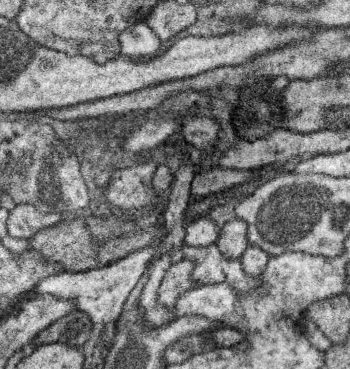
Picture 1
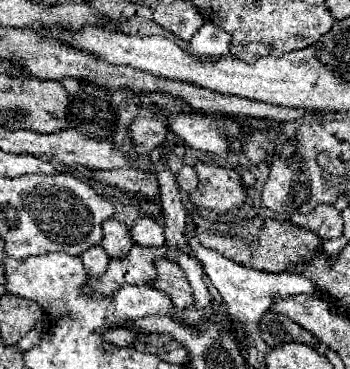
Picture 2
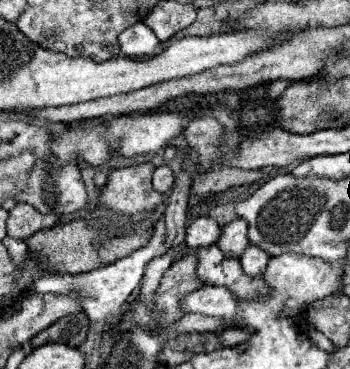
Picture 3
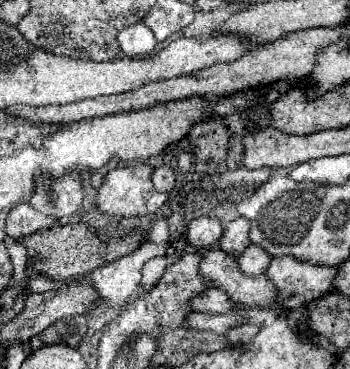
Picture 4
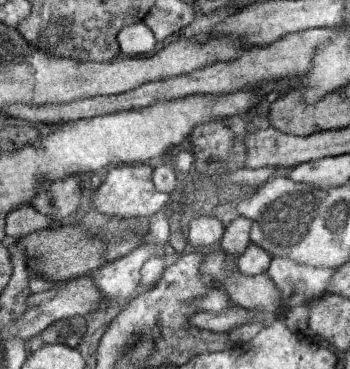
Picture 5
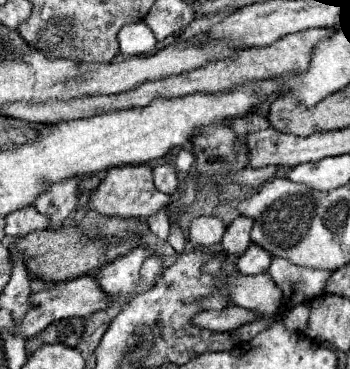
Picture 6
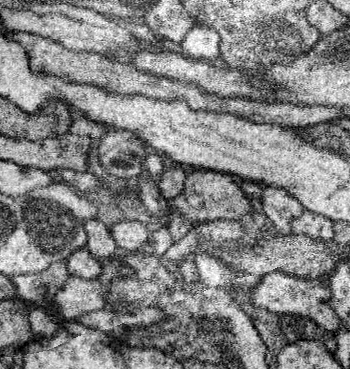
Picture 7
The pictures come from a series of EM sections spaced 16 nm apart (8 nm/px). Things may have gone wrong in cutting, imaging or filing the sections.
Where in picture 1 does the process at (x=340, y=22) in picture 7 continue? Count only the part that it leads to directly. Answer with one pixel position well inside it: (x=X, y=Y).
(x=7, y=1)

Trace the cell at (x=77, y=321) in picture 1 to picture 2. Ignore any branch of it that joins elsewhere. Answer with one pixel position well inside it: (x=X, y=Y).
(x=276, y=330)

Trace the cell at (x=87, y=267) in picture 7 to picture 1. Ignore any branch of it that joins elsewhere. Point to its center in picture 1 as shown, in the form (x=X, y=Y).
(x=253, y=260)

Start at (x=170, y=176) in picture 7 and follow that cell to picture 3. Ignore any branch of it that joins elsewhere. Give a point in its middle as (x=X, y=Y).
(x=162, y=180)

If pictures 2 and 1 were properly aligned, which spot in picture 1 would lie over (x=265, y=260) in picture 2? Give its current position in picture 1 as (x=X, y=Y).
(x=84, y=260)

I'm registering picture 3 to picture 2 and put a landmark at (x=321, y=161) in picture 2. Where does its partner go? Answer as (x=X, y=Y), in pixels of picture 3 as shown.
(x=28, y=161)

